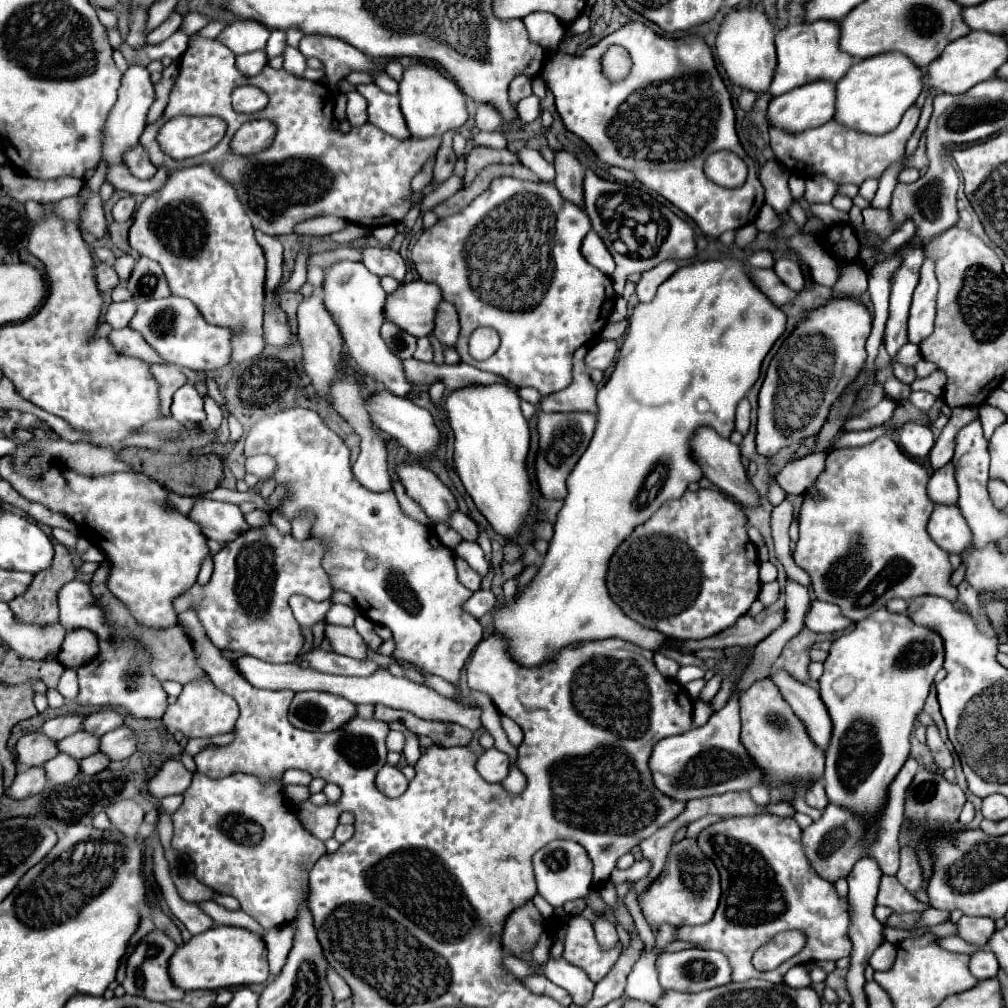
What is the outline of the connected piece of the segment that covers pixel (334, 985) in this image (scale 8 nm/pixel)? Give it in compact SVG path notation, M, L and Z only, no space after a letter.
M334 970L328 972L328 984L330 984L332 992L334 992L334 1000L336 1000L336 1002L338 1002L338 1000L344 1000L344 998L350 998L350 988L348 988L348 984L346 984Z

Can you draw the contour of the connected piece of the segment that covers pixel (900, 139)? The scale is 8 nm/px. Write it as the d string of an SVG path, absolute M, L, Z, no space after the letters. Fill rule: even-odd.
M910 106L904 112L900 124L894 130L880 134L880 136L846 128L844 124L838 124L836 120L826 122L824 126L818 126L812 130L798 132L798 134L790 134L782 128L770 126L770 146L774 150L776 160L796 176L810 178L814 174L824 174L838 184L858 184L860 186L868 178L880 178L882 172L890 164L898 162L904 156L906 142L912 136L912 132L918 124L918 118L920 118L920 108ZM794 164L802 166L802 170L794 170Z

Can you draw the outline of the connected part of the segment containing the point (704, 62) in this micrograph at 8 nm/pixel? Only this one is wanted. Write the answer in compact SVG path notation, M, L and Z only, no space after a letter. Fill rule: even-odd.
M630 22L614 34L600 40L596 46L588 48L580 56L570 54L554 54L544 70L542 78L556 100L556 112L562 118L562 124L568 132L582 138L594 154L608 166L618 166L634 174L634 178L648 186L650 190L664 196L676 208L680 208L688 218L692 218L698 228L712 238L718 238L726 230L736 230L754 222L756 214L764 204L764 188L758 180L758 168L754 160L748 156L748 180L738 188L722 188L706 178L702 166L706 156L716 150L730 150L746 160L746 152L740 146L736 126L734 126L734 108L730 102L730 94L716 70L716 62L712 58L710 48L700 36L684 36L678 40L662 38L654 30L650 30L642 22ZM610 46L622 46L630 60L632 68L628 76L620 82L610 82L606 76L598 74L598 60Z

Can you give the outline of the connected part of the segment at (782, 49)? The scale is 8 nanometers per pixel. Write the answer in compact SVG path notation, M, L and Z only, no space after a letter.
M816 20L812 24L788 24L782 30L776 30L776 52L778 52L778 68L776 76L770 84L770 94L780 96L786 94L802 84L814 82L814 80L832 80L838 82L848 68L854 64L854 60L848 60L840 48L836 48L836 36L840 34L840 22L832 20Z

